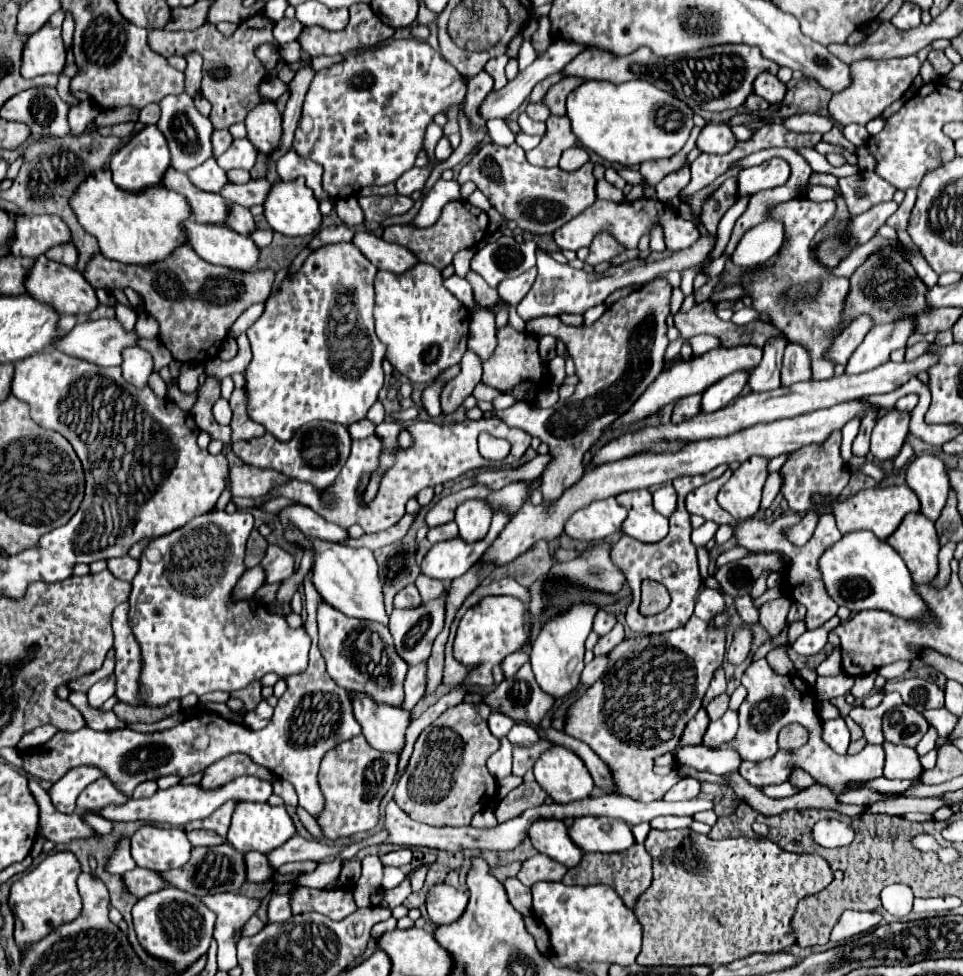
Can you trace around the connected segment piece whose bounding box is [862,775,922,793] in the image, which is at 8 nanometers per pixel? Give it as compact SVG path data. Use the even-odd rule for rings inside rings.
M918 775L918 777L914 777L914 779L904 779L904 781L880 777L880 779L876 779L874 783L862 785L862 787L868 787L868 789L876 789L876 791L884 791L884 793L904 793L904 791L908 791L910 787L918 785L918 783L922 783L922 775Z

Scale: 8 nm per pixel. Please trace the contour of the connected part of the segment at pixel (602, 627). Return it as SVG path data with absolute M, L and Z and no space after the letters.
M600 609L600 611L596 613L596 619L594 619L594 631L596 631L598 635L604 635L604 633L608 633L608 631L614 627L614 623L616 623L616 615L610 613L610 611Z

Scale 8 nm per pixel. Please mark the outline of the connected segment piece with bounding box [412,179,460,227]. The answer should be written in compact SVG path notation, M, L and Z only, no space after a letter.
M438 179L436 185L430 189L430 193L424 197L422 207L420 207L420 211L418 211L418 215L416 215L416 219L412 223L418 225L418 227L434 225L434 221L440 217L442 207L448 201L456 201L456 199L460 199L458 181L456 179L450 179L450 181Z

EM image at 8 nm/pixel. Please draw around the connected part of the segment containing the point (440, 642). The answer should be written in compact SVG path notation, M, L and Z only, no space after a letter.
M446 625L446 629L434 641L432 655L428 659L428 691L426 693L432 693L438 687L438 683L442 681L442 671L444 671L444 645L448 641L448 635L450 635L450 627Z

